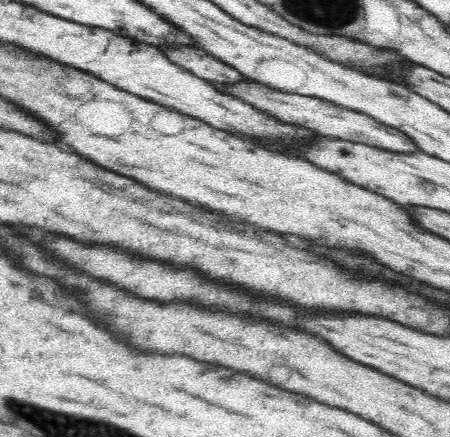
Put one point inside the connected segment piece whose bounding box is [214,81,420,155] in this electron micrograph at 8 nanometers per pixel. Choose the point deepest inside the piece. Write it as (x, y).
(327, 119)

